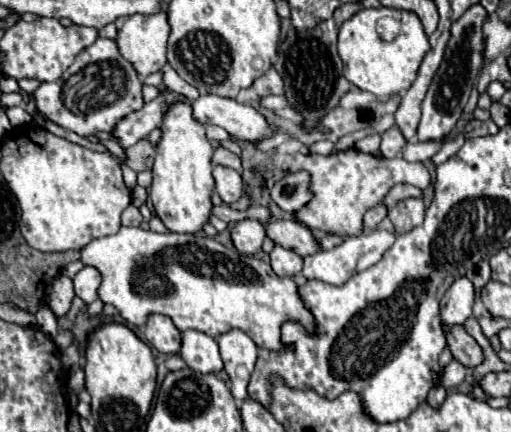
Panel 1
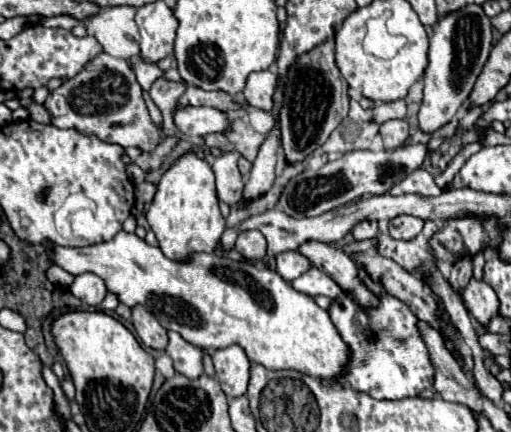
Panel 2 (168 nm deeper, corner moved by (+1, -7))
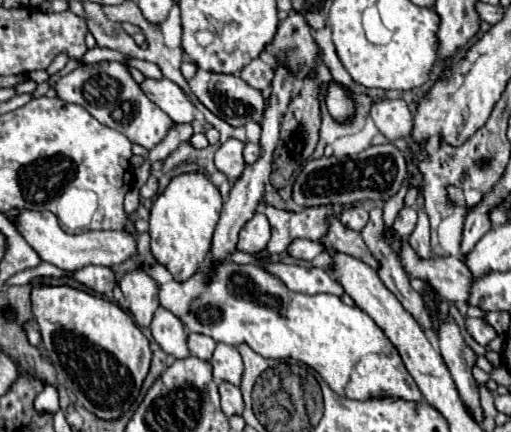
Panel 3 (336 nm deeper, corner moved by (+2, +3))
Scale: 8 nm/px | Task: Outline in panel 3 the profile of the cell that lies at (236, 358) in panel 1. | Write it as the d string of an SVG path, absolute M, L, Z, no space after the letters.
M216 344L216 350L214 350L210 364L214 368L214 378L218 382L230 382L234 386L240 386L244 362L242 362L242 356L236 346Z

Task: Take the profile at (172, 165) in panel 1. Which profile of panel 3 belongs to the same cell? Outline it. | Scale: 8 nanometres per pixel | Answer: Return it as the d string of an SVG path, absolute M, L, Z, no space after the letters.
M182 172L170 180L150 208L150 248L156 262L164 264L176 280L188 280L210 252L212 234L222 210L218 186L204 172Z

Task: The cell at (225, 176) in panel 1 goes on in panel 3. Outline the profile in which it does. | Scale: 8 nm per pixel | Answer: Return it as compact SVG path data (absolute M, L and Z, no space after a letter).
M230 138L216 150L214 164L228 180L236 180L246 166L244 158L242 158L242 148L244 148L244 144L240 140Z

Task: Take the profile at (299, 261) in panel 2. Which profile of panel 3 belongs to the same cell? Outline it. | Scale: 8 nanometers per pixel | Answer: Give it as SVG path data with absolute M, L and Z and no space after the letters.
M294 240L294 244L290 244L288 254L296 260L314 260L320 252L324 250L324 246L320 242L312 242L312 240Z

